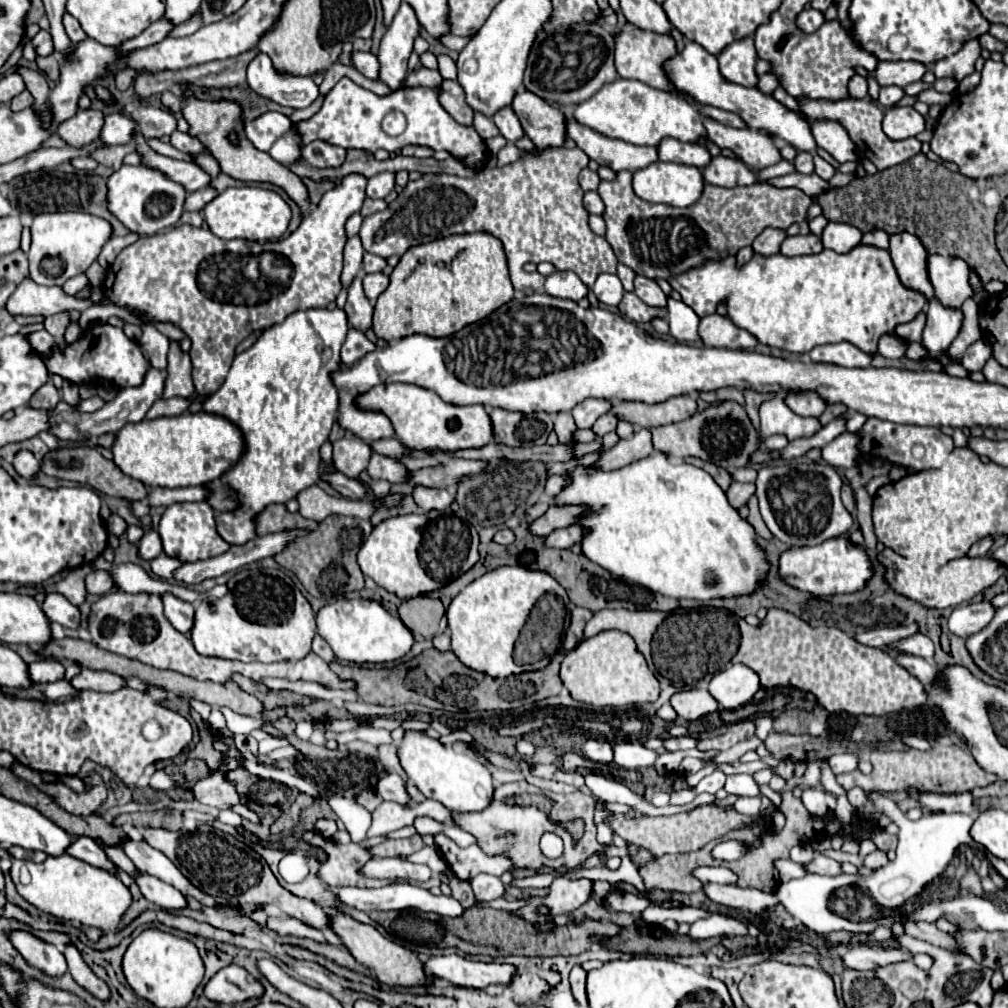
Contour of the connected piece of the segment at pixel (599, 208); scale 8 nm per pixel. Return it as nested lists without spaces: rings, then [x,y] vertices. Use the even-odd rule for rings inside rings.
[[[588,191],[584,195],[584,207],[588,213],[594,213],[594,215],[602,215],[604,213],[604,203],[600,199],[600,195],[596,191]]]

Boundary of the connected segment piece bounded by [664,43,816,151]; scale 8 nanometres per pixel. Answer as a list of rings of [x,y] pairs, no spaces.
[[[688,43],[674,57],[666,59],[664,73],[674,87],[674,93],[686,95],[698,105],[712,105],[718,109],[738,113],[748,123],[750,129],[768,131],[768,133],[788,141],[790,145],[794,145],[798,151],[814,151],[816,149],[814,137],[810,137],[810,129],[806,129],[806,121],[802,121],[802,117],[794,117],[794,113],[790,113],[784,105],[778,105],[778,101],[774,101],[774,97],[760,93],[756,87],[742,87],[742,85],[726,81],[720,75],[716,57],[712,53],[708,53],[706,49],[702,49],[698,43]]]

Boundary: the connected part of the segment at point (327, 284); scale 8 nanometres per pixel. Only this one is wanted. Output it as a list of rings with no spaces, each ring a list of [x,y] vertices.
[[[348,175],[332,191],[324,193],[318,207],[308,213],[300,227],[280,241],[244,241],[244,239],[220,239],[208,227],[178,225],[168,233],[156,233],[150,237],[140,237],[134,245],[120,251],[116,261],[106,273],[104,295],[112,305],[132,309],[132,315],[138,317],[144,325],[172,323],[184,331],[192,341],[190,359],[192,359],[192,379],[196,393],[206,397],[218,391],[222,381],[228,375],[228,369],[234,359],[234,349],[250,333],[262,331],[274,323],[282,323],[286,315],[298,309],[326,307],[332,303],[340,289],[342,273],[342,255],[346,245],[346,219],[360,211],[366,199],[366,177]]]

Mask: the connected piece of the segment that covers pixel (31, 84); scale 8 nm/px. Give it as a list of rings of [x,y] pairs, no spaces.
[[[18,67],[18,75],[22,75],[24,83],[26,83],[26,89],[32,93],[34,97],[34,105],[36,109],[42,113],[42,125],[48,125],[50,123],[50,113],[46,109],[46,97],[48,97],[48,83],[46,83],[46,77],[38,71],[32,71],[28,67]]]

